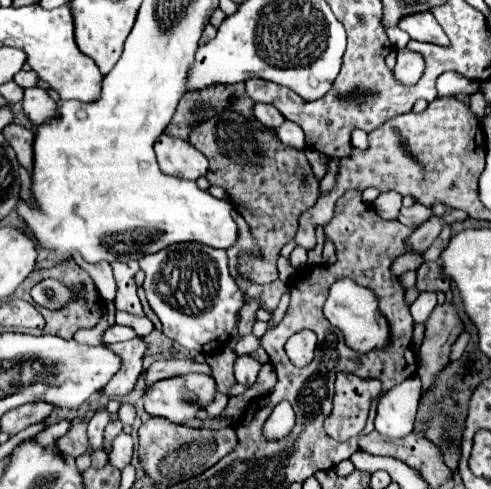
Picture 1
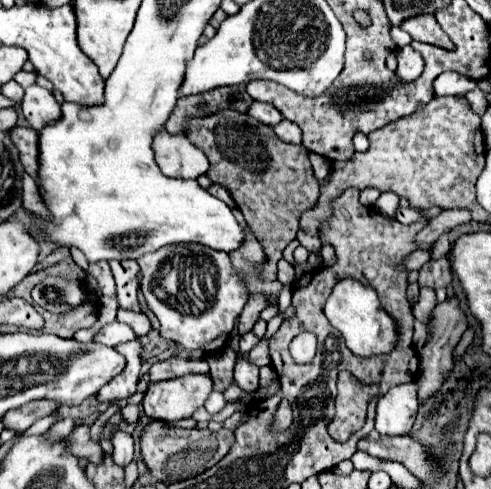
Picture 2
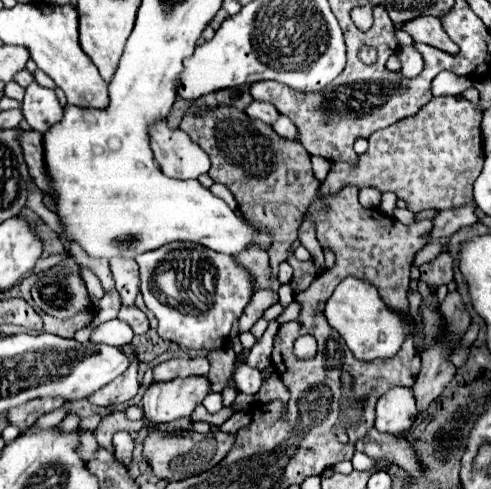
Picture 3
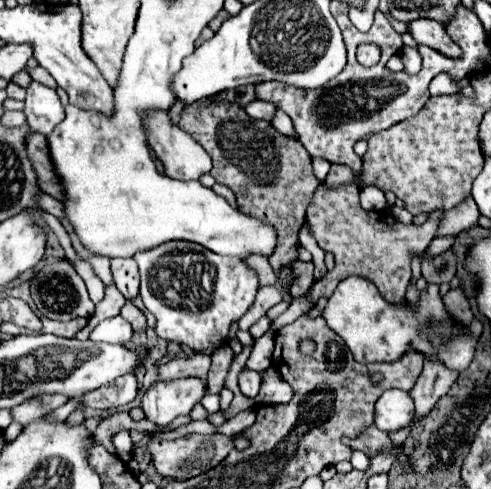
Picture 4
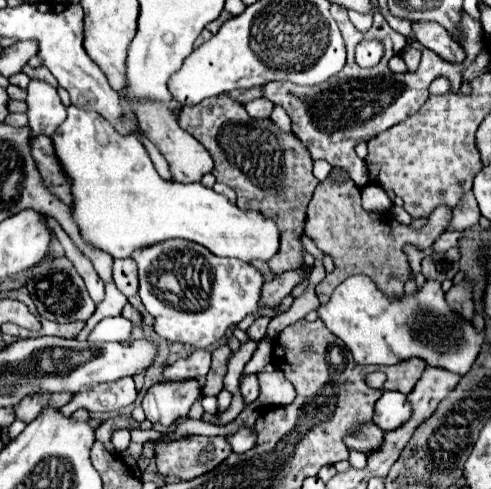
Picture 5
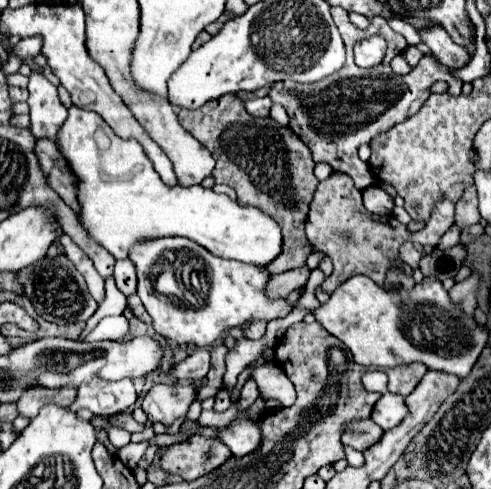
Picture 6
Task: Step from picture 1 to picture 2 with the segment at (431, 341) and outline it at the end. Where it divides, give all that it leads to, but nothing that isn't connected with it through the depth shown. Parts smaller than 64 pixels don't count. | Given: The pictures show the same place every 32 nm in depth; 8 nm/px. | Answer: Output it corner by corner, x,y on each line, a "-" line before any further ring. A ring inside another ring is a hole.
450,298
432,310
432,318
428,322
428,340
426,340
424,348
420,350
420,370
418,370
418,384
420,384
418,400
420,402
424,402
428,396
432,396
440,388
444,376
450,372
450,368
454,364
452,350
458,344
460,336
466,332
466,328
468,328
468,324
466,324
462,310
458,308
456,298

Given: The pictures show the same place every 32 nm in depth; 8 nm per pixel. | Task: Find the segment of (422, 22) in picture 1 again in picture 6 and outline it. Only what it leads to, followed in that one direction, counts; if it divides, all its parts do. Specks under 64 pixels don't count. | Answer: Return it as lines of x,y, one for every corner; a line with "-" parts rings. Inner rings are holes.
428,26
428,28
422,28
418,30
422,42
434,52
434,56
442,62
442,64
448,64
448,66
454,66
454,68
460,68
460,66
466,66
470,56
468,52
458,46
456,42
452,42
452,38
448,36
448,32
444,32
442,26

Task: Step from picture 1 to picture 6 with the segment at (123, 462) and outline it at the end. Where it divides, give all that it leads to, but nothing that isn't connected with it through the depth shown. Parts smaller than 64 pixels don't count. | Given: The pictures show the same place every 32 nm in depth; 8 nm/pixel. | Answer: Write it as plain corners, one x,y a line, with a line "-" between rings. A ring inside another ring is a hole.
112,426
112,428
108,428
108,438
110,438
110,442
120,450
120,448
124,448
124,446
130,442
130,432
124,430
124,428

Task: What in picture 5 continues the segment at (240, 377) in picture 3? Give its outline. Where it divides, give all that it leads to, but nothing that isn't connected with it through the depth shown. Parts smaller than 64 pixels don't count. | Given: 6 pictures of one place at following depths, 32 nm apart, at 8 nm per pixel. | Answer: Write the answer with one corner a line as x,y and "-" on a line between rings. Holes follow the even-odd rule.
246,374
240,378
240,392
246,402
256,400
258,396
258,376
256,374

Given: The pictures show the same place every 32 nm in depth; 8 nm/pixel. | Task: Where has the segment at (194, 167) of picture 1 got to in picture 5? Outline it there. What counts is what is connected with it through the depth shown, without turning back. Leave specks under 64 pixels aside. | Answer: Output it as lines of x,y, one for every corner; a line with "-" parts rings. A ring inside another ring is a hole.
144,104
144,106
136,108
136,116
138,116
142,132
148,136
148,140
152,140
152,144
168,160
170,174
172,174
174,180
178,180
178,182
198,182
204,174
208,174
212,170
214,164
212,164
212,158
210,158
208,150
204,150
194,136
190,136
188,132
184,132
178,126
178,122
172,114
172,106

